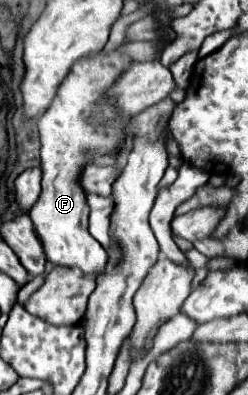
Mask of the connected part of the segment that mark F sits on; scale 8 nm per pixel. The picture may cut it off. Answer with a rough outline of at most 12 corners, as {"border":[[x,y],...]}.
{"border":[[117,50],[79,60],[39,118],[43,192],[29,212],[47,262],[101,276],[79,172],[127,136],[105,90]]}

